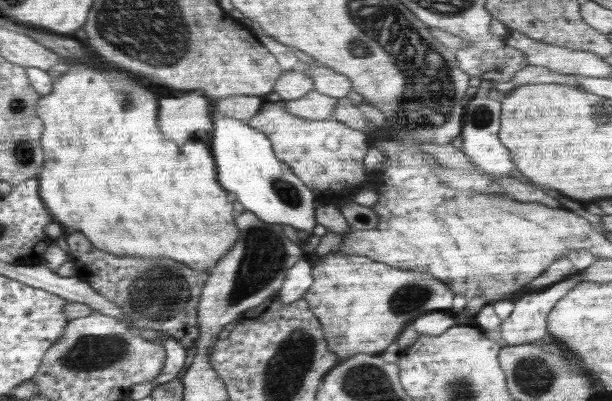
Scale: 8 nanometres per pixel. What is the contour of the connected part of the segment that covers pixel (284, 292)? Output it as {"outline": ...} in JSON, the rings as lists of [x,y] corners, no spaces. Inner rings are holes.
{"outline":[[[307,256],[301,257],[287,272],[284,283],[276,293],[283,304],[300,299],[312,285],[312,262]]]}

